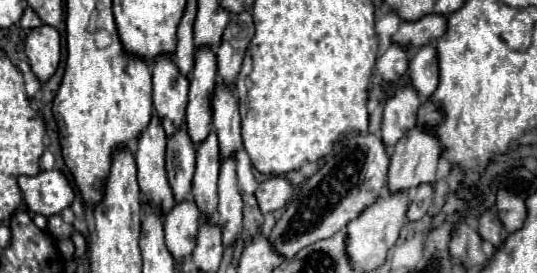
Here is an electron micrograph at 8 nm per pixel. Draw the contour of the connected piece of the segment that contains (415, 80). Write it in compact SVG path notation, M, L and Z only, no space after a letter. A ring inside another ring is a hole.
M422 46L410 58L410 78L412 86L420 98L428 98L438 86L438 56L434 46Z

